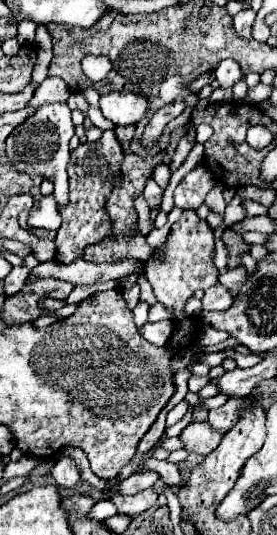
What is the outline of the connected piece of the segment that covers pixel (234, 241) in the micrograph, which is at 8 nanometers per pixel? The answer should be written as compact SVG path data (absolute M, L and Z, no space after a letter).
M225 230L225 232L223 232L223 242L227 244L227 248L229 248L229 256L231 256L227 268L235 268L235 266L239 266L241 262L237 260L237 256L239 256L241 252L247 252L247 250L249 250L249 244L245 244L245 242L241 240L241 236L239 236L237 232L233 232L233 230Z

